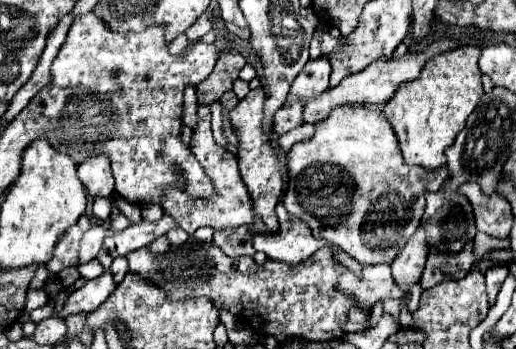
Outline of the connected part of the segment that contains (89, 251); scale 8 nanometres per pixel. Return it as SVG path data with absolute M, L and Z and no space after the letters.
M93 223L93 225L85 231L85 235L83 235L83 239L81 239L79 259L77 259L77 263L75 263L73 267L85 265L85 263L89 263L91 259L95 259L95 257L97 257L99 249L101 249L101 245L103 245L105 233L107 233L107 229L105 229L105 227L101 227L101 225L97 225L97 223Z

